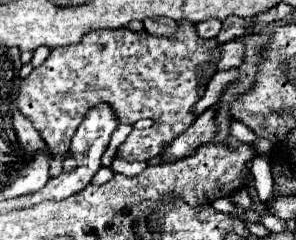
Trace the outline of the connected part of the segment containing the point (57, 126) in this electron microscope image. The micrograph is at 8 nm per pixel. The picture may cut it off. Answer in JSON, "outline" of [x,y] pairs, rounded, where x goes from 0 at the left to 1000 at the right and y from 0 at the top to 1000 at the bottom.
{"outline":[[[601,88],[601,104],[608,121],[588,154],[514,154],[493,129],[453,138],[439,121],[426,129],[304,129],[257,188],[176,204],[162,246],[135,279],[122,279],[95,329],[74,338],[54,429],[61,429],[68,471],[88,479],[115,513],[115,529],[135,546],[142,579],[155,588],[169,621],[176,738],[209,721],[209,671],[236,613],[236,579],[250,571],[284,471],[324,429],[365,429],[399,479],[405,513],[459,513],[466,496],[486,496],[486,488],[527,496],[530,508],[507,538],[453,538],[432,563],[432,579],[399,613],[392,646],[426,671],[537,650],[561,613],[574,608],[574,588],[595,563],[622,554],[649,521],[649,504],[662,496],[649,479],[649,438],[689,396],[689,354],[669,346],[669,279],[689,288],[696,321],[723,304],[709,263],[736,238],[736,213],[730,213],[736,179],[730,163],[669,154],[655,96],[642,88]]]}

